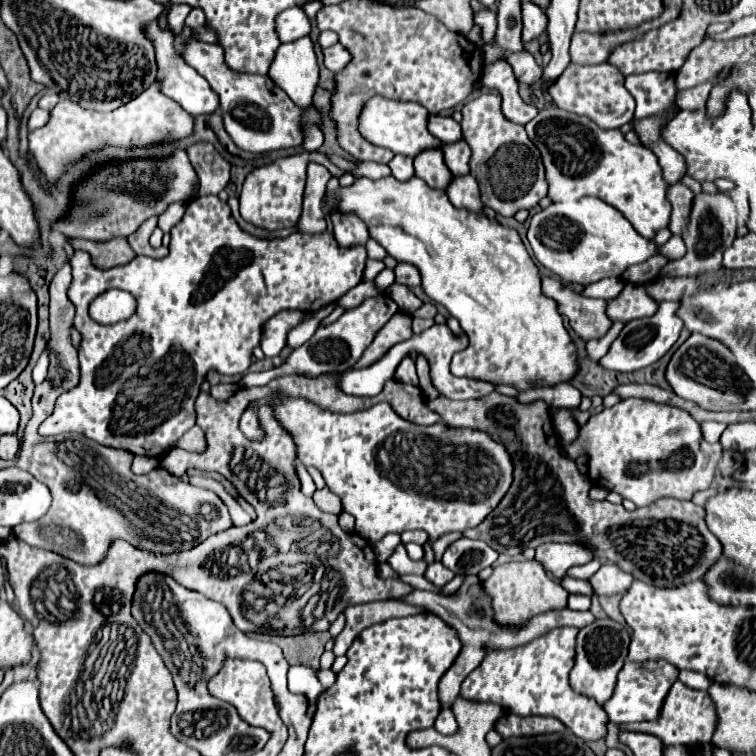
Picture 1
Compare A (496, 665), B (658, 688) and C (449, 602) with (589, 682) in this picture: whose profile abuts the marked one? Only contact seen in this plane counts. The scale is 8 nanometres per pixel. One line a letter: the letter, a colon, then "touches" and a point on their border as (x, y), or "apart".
A: touches (571, 670)
B: touches (615, 682)
C: touches (586, 625)

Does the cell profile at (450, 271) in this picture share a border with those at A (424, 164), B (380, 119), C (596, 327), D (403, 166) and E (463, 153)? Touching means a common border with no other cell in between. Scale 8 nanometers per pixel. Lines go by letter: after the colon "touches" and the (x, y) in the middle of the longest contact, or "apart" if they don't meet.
A: touches (427, 183)
B: apart
C: touches (550, 298)
D: touches (400, 179)
E: apart

